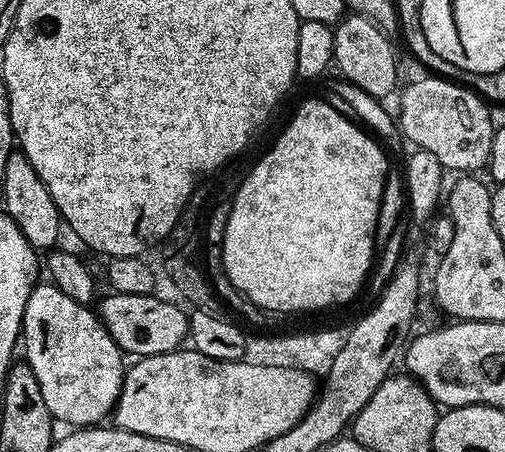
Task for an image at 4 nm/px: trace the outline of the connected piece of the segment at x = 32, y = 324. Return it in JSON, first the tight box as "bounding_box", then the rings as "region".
{"bounding_box":[21,281,125,429],"region":[[[50,281],[40,282],[25,305],[21,343],[27,346],[25,361],[41,385],[52,420],[82,429],[102,424],[114,412],[123,388],[125,355],[90,306],[73,301]]]}

